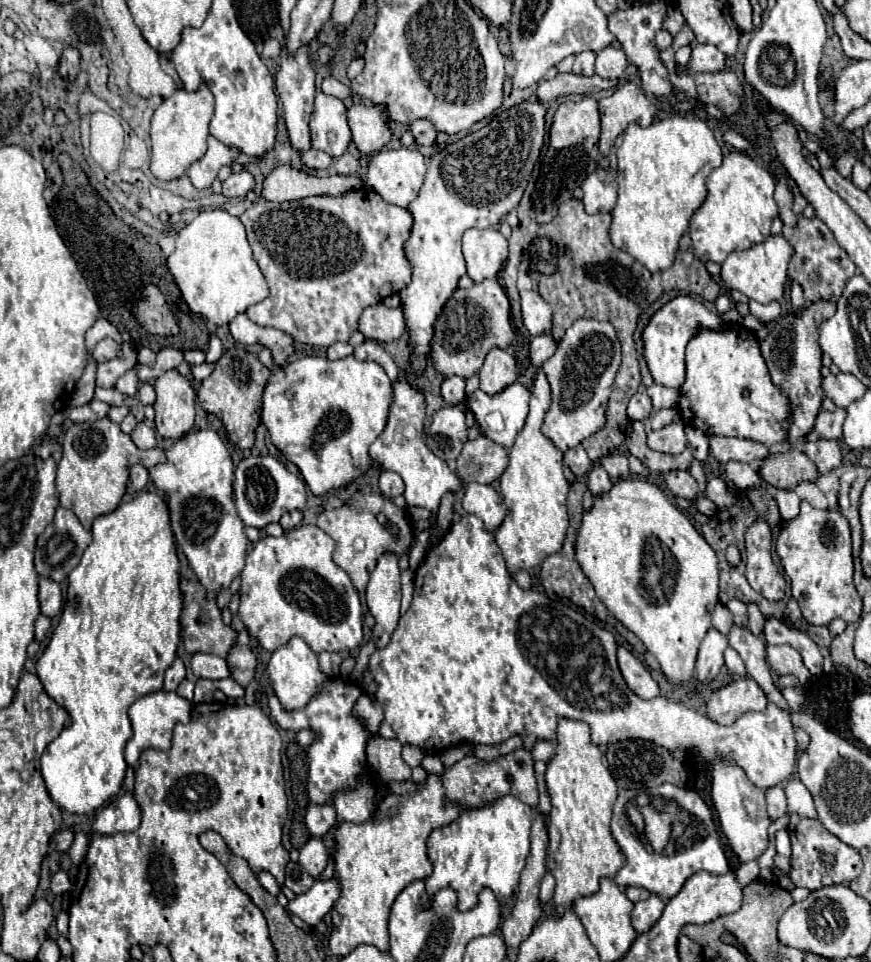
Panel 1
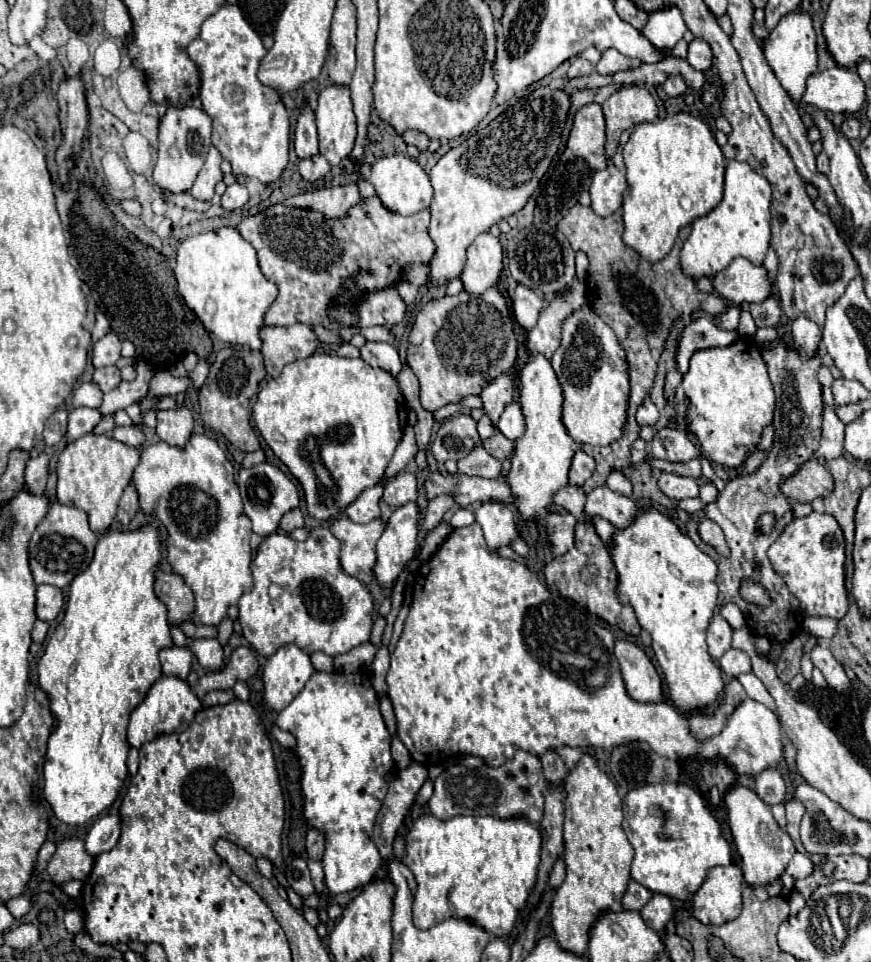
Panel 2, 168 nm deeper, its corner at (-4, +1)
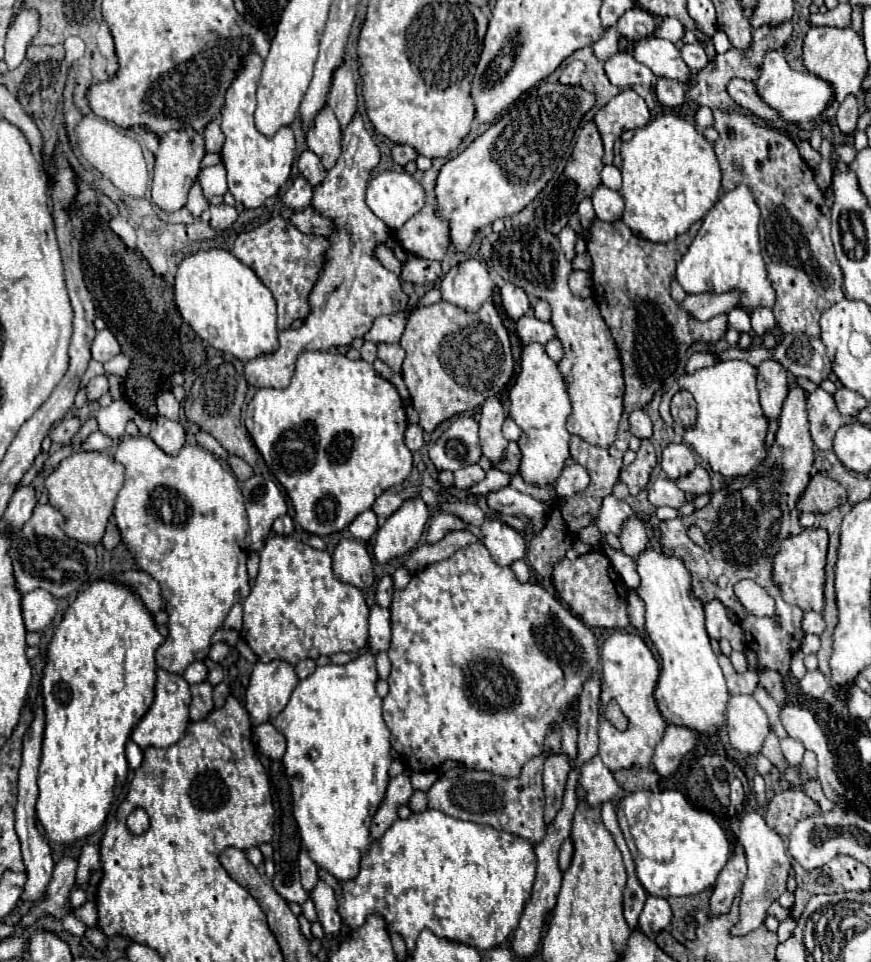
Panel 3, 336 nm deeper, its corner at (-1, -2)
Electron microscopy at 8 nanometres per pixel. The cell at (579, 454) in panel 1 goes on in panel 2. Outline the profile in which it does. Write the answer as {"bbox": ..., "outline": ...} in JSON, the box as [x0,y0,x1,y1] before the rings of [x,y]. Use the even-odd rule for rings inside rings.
{"bbox":[569,451,595,487],"outline":[[[577,451],[569,469],[569,485],[581,487],[591,477],[593,469],[595,469],[595,461],[585,451]]]}

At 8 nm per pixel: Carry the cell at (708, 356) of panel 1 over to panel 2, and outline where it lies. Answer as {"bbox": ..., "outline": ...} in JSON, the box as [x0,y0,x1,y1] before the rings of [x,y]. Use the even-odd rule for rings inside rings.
{"bbox":[671,337,773,467],"outline":[[[741,337],[729,347],[697,351],[679,391],[671,401],[677,419],[697,437],[705,457],[723,467],[741,467],[759,445],[763,427],[773,421],[773,387],[761,351],[751,337]]]}

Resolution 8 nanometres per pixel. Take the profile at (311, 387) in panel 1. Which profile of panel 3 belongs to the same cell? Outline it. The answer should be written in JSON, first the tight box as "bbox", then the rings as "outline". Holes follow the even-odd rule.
{"bbox":[244,352,412,536],"outline":[[[302,352],[296,360],[290,386],[280,390],[260,388],[246,408],[244,424],[268,468],[288,490],[296,508],[296,522],[306,532],[318,536],[344,530],[360,512],[368,510],[384,490],[400,484],[412,470],[412,452],[404,446],[408,424],[402,398],[398,390],[362,358],[348,360],[344,354]]]}

